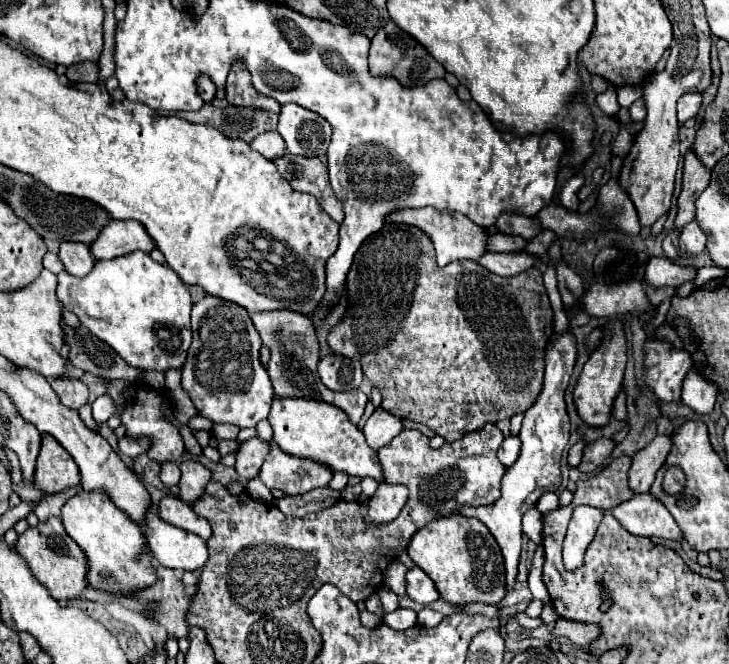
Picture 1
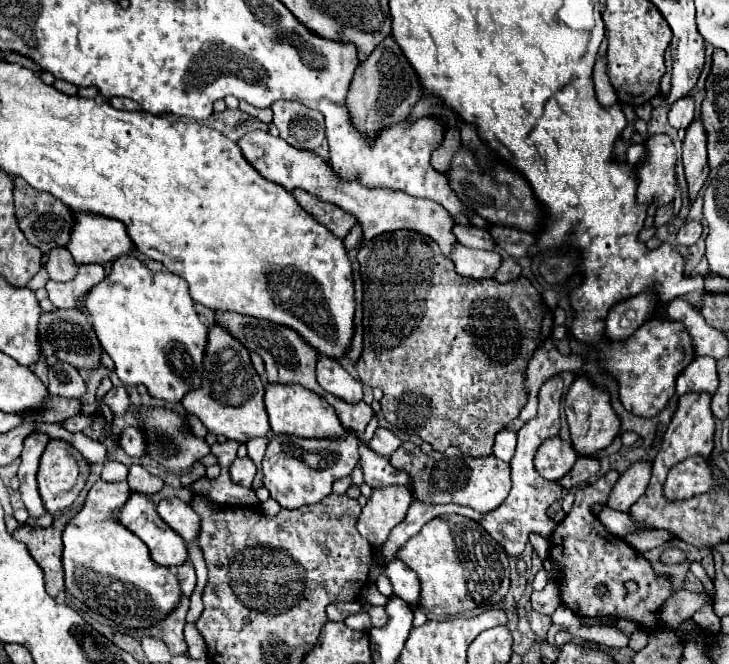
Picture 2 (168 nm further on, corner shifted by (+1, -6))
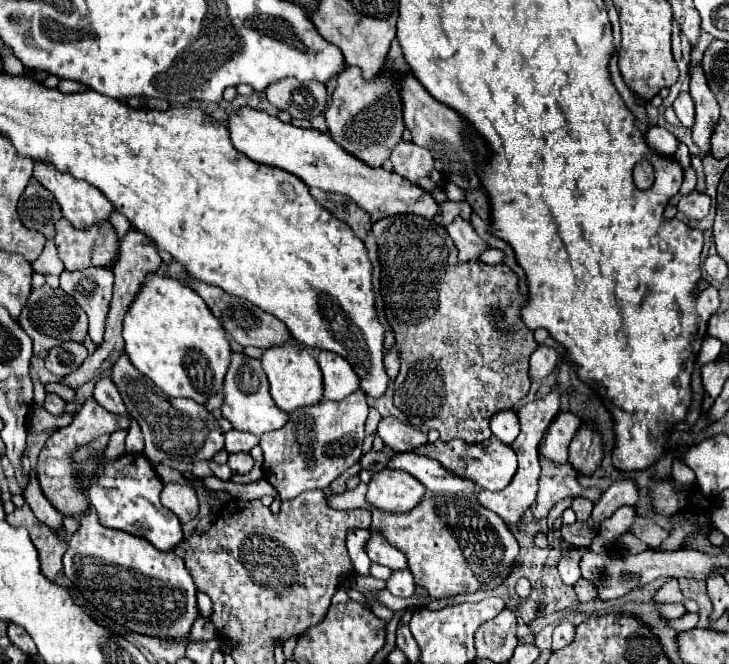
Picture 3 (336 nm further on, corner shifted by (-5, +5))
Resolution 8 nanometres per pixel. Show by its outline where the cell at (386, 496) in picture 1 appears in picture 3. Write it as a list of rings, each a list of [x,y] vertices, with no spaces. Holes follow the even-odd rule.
[[[380,470],[368,484],[366,500],[386,512],[410,512],[426,494],[426,488],[408,472]]]

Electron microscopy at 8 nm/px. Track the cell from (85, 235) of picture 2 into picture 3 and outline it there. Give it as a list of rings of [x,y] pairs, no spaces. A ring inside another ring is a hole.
[[[36,162],[34,164],[34,178],[42,182],[42,186],[46,186],[58,200],[58,204],[62,206],[62,214],[66,220],[70,220],[70,224],[78,230],[84,230],[84,228],[90,228],[94,224],[100,224],[100,222],[108,222],[112,212],[114,212],[114,206],[110,204],[110,200],[94,186],[90,186],[88,182],[82,182],[82,180],[74,180],[70,174],[62,174],[62,172],[56,172],[52,166],[48,164],[40,164]]]

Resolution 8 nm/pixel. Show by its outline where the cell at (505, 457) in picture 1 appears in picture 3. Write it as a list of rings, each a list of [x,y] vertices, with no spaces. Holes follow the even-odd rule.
[[[504,410],[504,412],[496,412],[490,420],[490,428],[492,434],[500,440],[506,442],[508,446],[516,440],[518,432],[520,432],[520,424],[518,424],[518,416],[514,410]]]

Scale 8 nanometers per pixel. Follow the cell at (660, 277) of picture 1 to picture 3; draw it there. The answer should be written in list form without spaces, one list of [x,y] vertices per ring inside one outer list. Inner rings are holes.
[[[540,344],[540,346],[532,352],[529,364],[529,377],[532,380],[543,380],[556,370],[558,354],[556,354],[554,348],[548,348],[548,346]]]

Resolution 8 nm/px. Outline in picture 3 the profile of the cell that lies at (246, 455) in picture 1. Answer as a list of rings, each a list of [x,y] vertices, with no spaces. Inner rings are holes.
[[[236,452],[236,454],[230,454],[228,466],[236,474],[248,474],[254,468],[254,458],[248,452]]]

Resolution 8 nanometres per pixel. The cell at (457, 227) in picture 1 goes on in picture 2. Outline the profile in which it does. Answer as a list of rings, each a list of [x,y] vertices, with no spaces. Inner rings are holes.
[[[250,131],[242,139],[238,139],[238,147],[242,149],[244,159],[264,177],[272,179],[274,183],[282,185],[286,191],[294,189],[304,189],[306,193],[318,197],[320,201],[332,203],[350,215],[354,215],[362,227],[364,243],[374,239],[376,235],[388,233],[388,231],[398,231],[398,229],[412,229],[422,235],[428,235],[434,239],[444,255],[448,257],[452,253],[452,247],[456,243],[456,237],[452,235],[452,217],[440,203],[428,201],[428,199],[416,199],[410,197],[404,191],[392,191],[392,189],[380,189],[380,187],[366,187],[358,179],[344,181],[340,175],[332,169],[332,165],[322,159],[320,155],[312,151],[302,151],[296,147],[290,147],[284,139],[274,137],[268,131]]]

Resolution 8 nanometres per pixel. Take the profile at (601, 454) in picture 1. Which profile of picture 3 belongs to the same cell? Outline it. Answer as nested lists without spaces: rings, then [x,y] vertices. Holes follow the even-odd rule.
[[[540,460],[540,464],[542,464],[540,490],[538,490],[534,504],[530,506],[534,518],[548,516],[550,508],[566,496],[570,496],[570,498],[584,496],[592,502],[600,500],[601,491],[598,488],[584,488],[578,480],[580,478],[578,472],[574,472],[574,466],[570,462],[556,464],[552,460]]]

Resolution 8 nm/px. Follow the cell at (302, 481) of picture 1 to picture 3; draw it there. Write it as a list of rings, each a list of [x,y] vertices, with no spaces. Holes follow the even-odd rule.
[[[354,392],[340,402],[324,400],[316,406],[298,408],[290,414],[290,420],[274,432],[260,436],[264,450],[262,472],[264,478],[276,488],[282,500],[290,500],[308,490],[324,490],[344,470],[354,466],[362,456],[362,440],[366,436],[364,424],[368,418],[368,404],[364,392]],[[310,430],[314,434],[312,458],[310,458]]]

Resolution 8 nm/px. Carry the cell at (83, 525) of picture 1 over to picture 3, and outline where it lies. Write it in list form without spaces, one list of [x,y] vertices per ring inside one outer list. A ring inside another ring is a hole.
[[[94,510],[80,516],[80,528],[68,540],[64,574],[102,614],[132,632],[182,640],[198,618],[196,586],[184,560],[154,548],[146,538],[98,524]]]

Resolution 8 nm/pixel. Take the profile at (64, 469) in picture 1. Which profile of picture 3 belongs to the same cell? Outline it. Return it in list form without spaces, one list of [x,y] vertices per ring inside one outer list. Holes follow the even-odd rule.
[[[94,398],[86,400],[86,404],[82,406],[82,410],[74,416],[72,424],[66,428],[56,430],[48,442],[44,444],[40,456],[38,456],[38,466],[36,466],[36,474],[38,474],[38,482],[42,486],[44,496],[50,500],[50,504],[62,514],[62,516],[74,516],[74,514],[82,514],[88,510],[88,500],[86,500],[86,492],[82,492],[82,478],[78,476],[78,470],[74,468],[74,460],[72,454],[82,448],[88,446],[92,440],[96,440],[98,436],[104,434],[112,434],[116,430],[126,428],[128,430],[130,420],[110,414],[108,410],[104,410]]]

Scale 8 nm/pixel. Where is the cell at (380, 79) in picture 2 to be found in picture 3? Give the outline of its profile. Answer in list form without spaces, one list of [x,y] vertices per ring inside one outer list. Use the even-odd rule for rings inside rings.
[[[398,40],[392,42],[388,56],[384,60],[384,68],[378,76],[364,80],[362,70],[348,66],[338,76],[338,86],[332,96],[332,104],[326,110],[326,124],[332,132],[334,142],[338,142],[346,152],[354,154],[362,162],[370,166],[382,166],[388,160],[392,148],[402,138],[404,120],[402,120],[402,78],[410,72],[402,48]]]

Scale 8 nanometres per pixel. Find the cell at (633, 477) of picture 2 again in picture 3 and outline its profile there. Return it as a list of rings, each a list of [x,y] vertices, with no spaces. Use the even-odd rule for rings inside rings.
[[[618,480],[614,482],[600,498],[598,504],[594,504],[594,510],[592,510],[592,520],[594,522],[602,522],[606,518],[610,518],[620,506],[636,506],[638,502],[638,484],[636,480]]]

